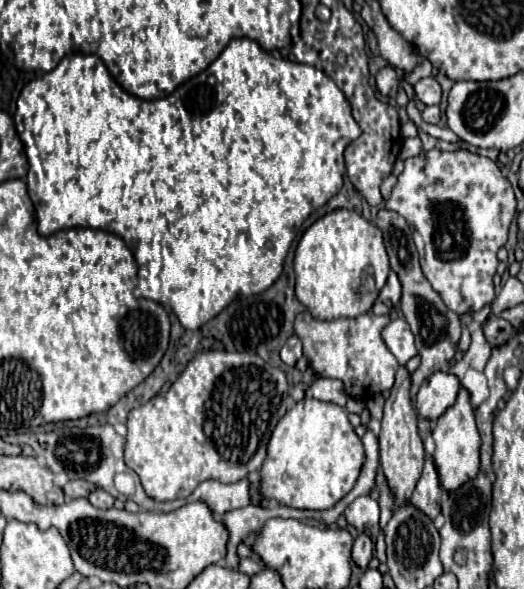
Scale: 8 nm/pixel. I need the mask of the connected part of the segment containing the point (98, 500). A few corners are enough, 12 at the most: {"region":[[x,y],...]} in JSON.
{"region":[[100,488],[88,500],[96,508],[112,508],[114,498]]}

